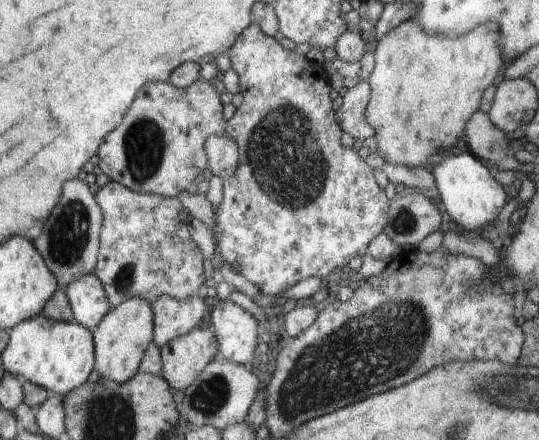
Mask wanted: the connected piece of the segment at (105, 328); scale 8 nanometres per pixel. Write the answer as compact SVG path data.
M128 298L108 311L94 331L96 374L117 383L128 382L137 372L147 346L153 341L153 310L142 298Z

